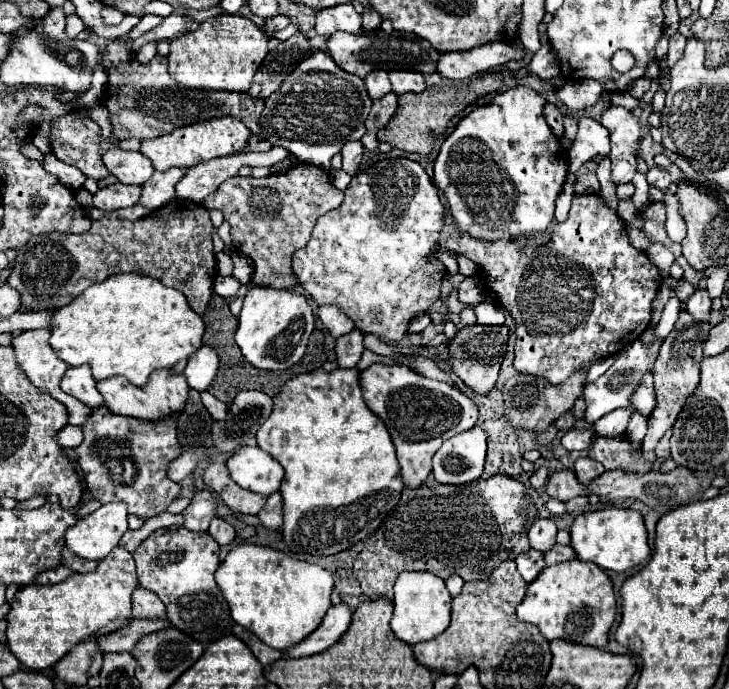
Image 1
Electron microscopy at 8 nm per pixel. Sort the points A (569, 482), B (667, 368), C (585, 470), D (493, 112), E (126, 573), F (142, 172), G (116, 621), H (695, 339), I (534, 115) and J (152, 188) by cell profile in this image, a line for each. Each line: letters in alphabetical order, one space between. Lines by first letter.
A
B H
C
D I
E G
F
J

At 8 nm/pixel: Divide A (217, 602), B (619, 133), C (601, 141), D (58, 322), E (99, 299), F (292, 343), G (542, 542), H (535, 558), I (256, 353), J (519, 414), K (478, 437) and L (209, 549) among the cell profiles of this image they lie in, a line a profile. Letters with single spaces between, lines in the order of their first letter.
A L
B
C
D E
F I
G
H
J
K

